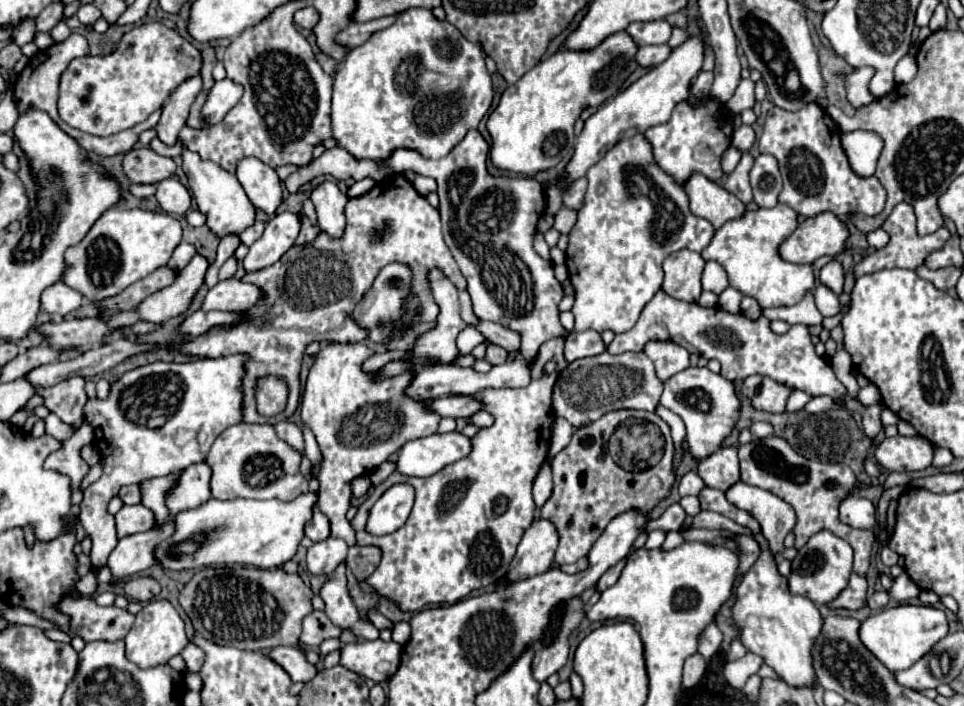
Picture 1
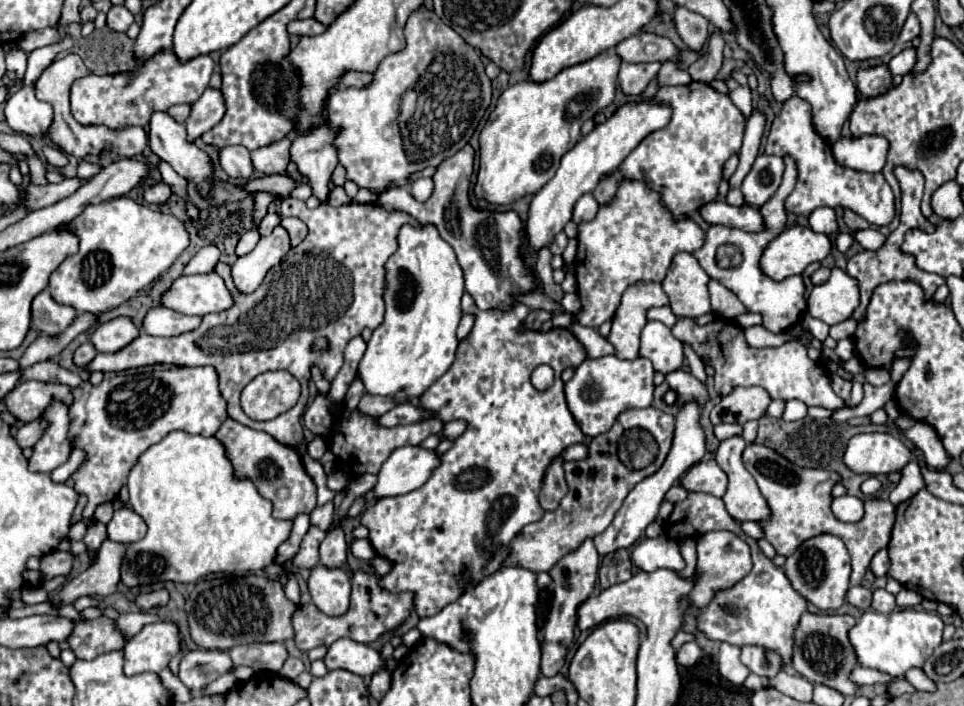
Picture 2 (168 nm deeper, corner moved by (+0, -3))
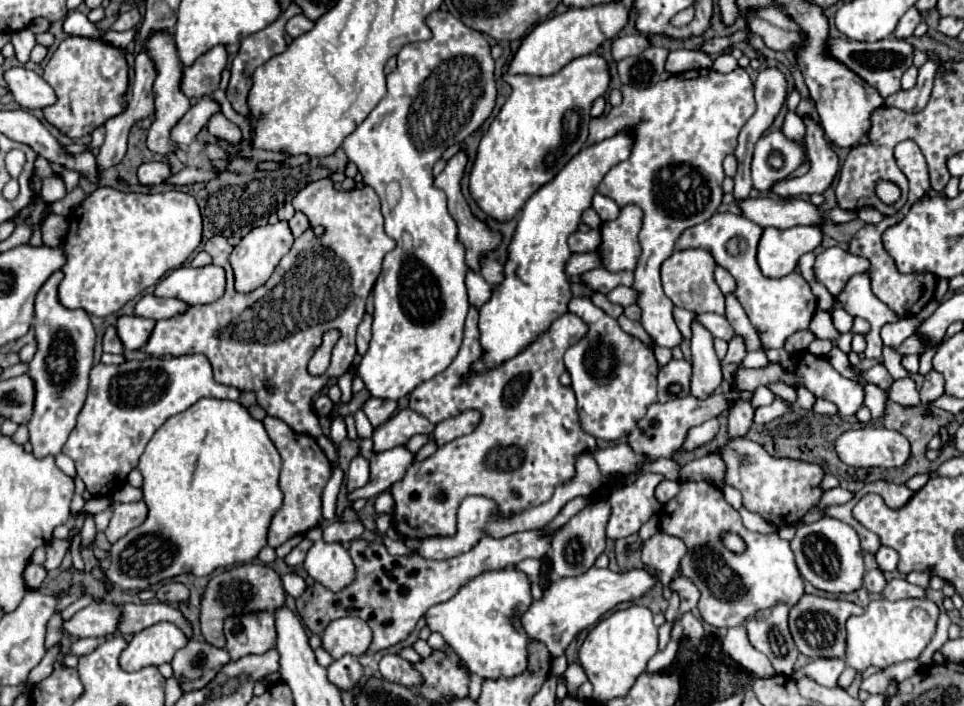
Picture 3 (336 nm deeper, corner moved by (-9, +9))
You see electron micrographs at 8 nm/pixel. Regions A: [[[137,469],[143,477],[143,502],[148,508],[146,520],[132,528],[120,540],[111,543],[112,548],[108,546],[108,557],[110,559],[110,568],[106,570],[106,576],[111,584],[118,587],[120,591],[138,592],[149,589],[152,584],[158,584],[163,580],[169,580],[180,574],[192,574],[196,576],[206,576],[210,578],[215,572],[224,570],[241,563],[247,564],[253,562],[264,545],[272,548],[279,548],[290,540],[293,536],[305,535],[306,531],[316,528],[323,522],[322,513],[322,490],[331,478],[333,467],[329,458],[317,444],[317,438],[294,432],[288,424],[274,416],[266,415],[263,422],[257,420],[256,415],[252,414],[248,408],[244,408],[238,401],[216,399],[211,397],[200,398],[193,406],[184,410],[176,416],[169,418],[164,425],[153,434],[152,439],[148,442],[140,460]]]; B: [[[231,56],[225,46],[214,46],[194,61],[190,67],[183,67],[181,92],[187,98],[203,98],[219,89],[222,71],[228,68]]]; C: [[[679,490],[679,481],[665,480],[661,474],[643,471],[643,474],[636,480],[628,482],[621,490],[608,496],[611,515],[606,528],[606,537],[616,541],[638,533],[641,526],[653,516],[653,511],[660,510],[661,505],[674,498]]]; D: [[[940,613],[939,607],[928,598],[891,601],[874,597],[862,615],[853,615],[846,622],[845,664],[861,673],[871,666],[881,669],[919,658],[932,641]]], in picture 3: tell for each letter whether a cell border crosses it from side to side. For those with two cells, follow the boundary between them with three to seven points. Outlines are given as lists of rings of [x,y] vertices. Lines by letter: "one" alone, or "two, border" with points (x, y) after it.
A: two, border (263, 422), (269, 439), (282, 459), (278, 476), (282, 504), (269, 521), (267, 544)
B: one
C: two, border (664, 479), (654, 489), (654, 496), (661, 504)
D: one

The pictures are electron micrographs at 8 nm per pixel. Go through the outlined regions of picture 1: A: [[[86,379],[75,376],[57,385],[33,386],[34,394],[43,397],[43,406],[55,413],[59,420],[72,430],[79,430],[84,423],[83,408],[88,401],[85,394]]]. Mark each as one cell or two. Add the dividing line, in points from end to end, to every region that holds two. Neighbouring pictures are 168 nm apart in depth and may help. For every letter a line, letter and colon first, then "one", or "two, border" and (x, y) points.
A: one

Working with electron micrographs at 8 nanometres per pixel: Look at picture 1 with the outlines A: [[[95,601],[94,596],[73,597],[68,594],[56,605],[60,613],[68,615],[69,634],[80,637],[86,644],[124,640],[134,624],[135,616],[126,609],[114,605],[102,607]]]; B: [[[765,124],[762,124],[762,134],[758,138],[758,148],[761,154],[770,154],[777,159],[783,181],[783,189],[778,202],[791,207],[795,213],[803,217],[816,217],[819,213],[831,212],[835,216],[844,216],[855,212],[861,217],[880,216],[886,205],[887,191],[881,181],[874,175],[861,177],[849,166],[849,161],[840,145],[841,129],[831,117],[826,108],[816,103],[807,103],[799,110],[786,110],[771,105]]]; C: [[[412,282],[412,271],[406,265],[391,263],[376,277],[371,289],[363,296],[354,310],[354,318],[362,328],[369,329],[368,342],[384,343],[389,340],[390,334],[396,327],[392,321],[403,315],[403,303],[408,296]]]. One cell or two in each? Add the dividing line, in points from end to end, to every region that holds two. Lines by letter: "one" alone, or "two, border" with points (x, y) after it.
A: one
B: one
C: one

